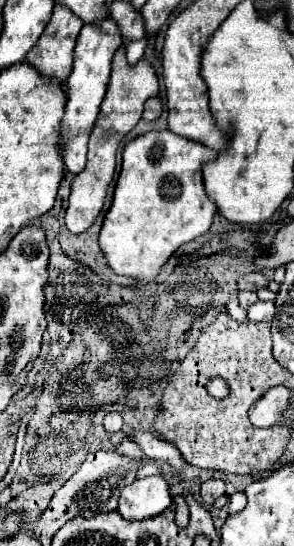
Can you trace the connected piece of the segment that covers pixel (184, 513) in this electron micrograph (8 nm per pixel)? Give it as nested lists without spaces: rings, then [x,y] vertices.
[[[175,496],[173,499],[173,502],[176,505],[176,502],[178,502],[179,505],[176,505],[176,517],[175,521],[179,527],[187,527],[189,522],[189,516],[188,516],[188,508],[184,508],[184,501],[182,501],[183,498],[181,496]]]

